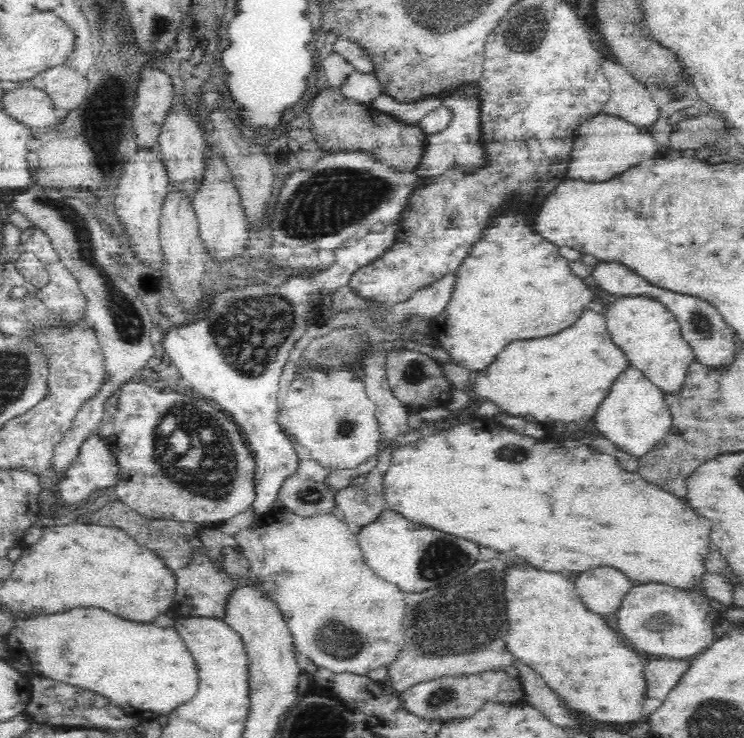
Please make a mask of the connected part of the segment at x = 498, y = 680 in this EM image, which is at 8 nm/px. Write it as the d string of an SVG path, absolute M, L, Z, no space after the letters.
M503 668L474 674L444 675L422 681L398 694L405 708L415 716L444 720L465 719L482 711L488 703L518 704L526 701L524 685L519 678L510 676Z

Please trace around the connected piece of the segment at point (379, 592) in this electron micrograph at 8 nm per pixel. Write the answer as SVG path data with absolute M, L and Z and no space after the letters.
M276 508L262 516L262 524L250 525L249 528L240 530L235 535L239 551L244 555L244 558L249 562L252 577L259 582L265 595L268 596L275 608L278 609L280 615L286 623L286 628L291 632L292 641L294 641L294 648L303 656L310 658L316 667L324 667L332 672L353 672L357 675L368 675L371 669L379 666L386 666L394 662L398 653L404 649L405 646L405 630L404 630L404 614L406 614L406 604L404 604L404 594L390 582L378 578L374 571L364 564L362 558L363 552L359 547L357 534L352 526L350 526L340 515L335 512L333 514L318 514L310 516L310 518L302 518L298 515L290 514L287 508Z

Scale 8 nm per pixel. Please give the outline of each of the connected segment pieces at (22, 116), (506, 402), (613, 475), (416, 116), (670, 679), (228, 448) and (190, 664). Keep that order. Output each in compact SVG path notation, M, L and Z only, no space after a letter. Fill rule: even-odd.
M27 84L4 92L2 111L32 132L44 131L60 123L46 93Z
M584 309L580 318L574 326L548 336L548 338L536 338L536 340L522 340L512 342L504 352L496 356L486 368L476 371L474 390L476 396L494 402L500 412L508 416L530 416L536 422L588 422L598 404L606 398L606 392L610 390L610 384L614 378L620 376L623 370L628 367L628 360L624 353L613 343L608 332L607 320L604 314L598 314L594 310Z
M477 417L462 420L460 424L456 424L455 426L456 428L442 430L442 432L426 433L422 438L410 442L410 444L404 444L402 448L393 450L390 466L383 476L381 484L383 499L388 510L397 512L406 520L414 522L414 524L422 524L422 526L428 526L428 528L438 530L438 532L446 532L446 534L452 534L452 536L458 536L458 538L472 540L478 546L486 546L486 548L490 548L490 550L494 550L498 554L502 554L502 552L516 554L516 556L528 560L532 566L542 568L546 572L572 570L574 574L577 574L586 570L586 568L592 568L592 566L616 566L616 568L620 568L622 572L625 572L630 580L636 582L636 584L660 583L682 590L686 589L688 592L698 591L702 584L702 576L706 573L702 562L704 557L710 552L710 548L708 548L710 544L710 540L708 540L710 521L698 518L698 515L688 506L686 499L678 498L671 492L666 492L659 486L646 482L638 474L624 472L616 464L614 456L596 454L596 452L588 450L588 446L584 446L580 442L574 442L574 440L550 440L550 442L542 444L542 442L530 440L528 436L520 436L520 434L514 434L514 432L508 432L508 430L498 430L498 426L494 426L494 422L490 422L490 420L486 424L480 424L480 420L477 420ZM566 448L570 450L570 456L574 460L568 458L568 456L566 456L568 462L564 460L564 450Z
M382 93L373 105L375 109L396 119L402 125L417 125L428 112L442 106L444 98L426 97L414 103L402 104Z
M652 657L645 661L645 677L647 682L646 696L663 701L671 688L679 681L681 674L690 668L690 660Z
M131 381L130 383L127 383L124 387L120 388L120 397L118 398L118 403L117 403L116 408L117 408L117 411L115 412L115 414L113 415L113 418L112 418L112 420L114 421L113 433L112 433L111 438L107 440L107 443L110 447L110 450L114 453L114 456L117 460L118 466L120 467L119 479L118 479L118 482L115 484L115 495L114 496L118 496L118 498L119 498L118 500L120 500L122 503L128 505L129 507L132 507L132 509L134 509L135 511L138 511L139 513L142 513L142 515L146 515L148 517L158 517L158 519L177 520L178 522L192 524L195 527L195 529L198 528L198 527L208 528L210 526L211 527L217 526L217 525L221 524L224 520L228 520L229 518L234 518L234 516L236 516L237 514L240 514L240 512L245 511L247 508L250 508L250 506L252 506L252 504L254 504L254 501L255 501L255 498L256 498L256 489L255 489L256 483L254 483L255 462L254 462L254 460L252 460L251 452L248 450L248 447L246 446L246 440L242 439L242 435L236 429L235 423L232 422L232 420L230 418L228 418L228 416L226 414L224 414L224 416L222 416L222 411L218 407L216 407L214 404L212 404L211 402L210 402L210 404L208 404L208 402L206 402L206 400L204 400L204 398L202 398L202 395L196 396L196 398L190 398L190 396L188 396L188 394L176 394L176 392L166 392L166 394L164 394L164 391L162 391L161 389L156 390L156 388L150 388L150 386L148 386L148 384L140 384L140 382L138 382L138 384L136 384L136 382ZM216 440L218 440L218 444L216 444L216 445L218 445L218 448L220 448L220 450L222 450L222 454L224 454L224 456L222 456L222 462L224 462L224 464L222 464L222 466L224 466L224 468L227 468L226 472L224 472L224 474L232 474L232 478L234 478L234 480L224 480L224 482L216 482L216 484L209 483L208 481L205 480L204 483L202 483L202 480L200 480L198 478L198 476L200 476L202 474L204 474L205 476L206 476L206 474L209 475L211 471L210 470L205 471L204 469L201 469L200 472L198 472L199 471L199 462L203 458L203 452L212 452L212 450L214 450L214 442L216 442ZM170 446L172 446L175 453L183 454L185 452L183 454L183 456L181 457L181 459L178 462L176 462L176 466L179 467L179 468L185 467L186 469L188 469L188 471L192 470L194 472L198 472L198 474L195 474L192 471L190 471L190 472L188 472L188 471L179 472L179 473L176 474L175 479L174 479L173 476L175 474L171 474L171 472L177 472L178 468L174 465L168 466L168 461L170 462L170 461L175 459L175 453L171 453L172 450L170 450L170 451L166 452L166 454L168 454L168 455L165 454L165 458L164 458L164 454L161 455L161 458L154 458L154 452L160 452L160 450L156 450L156 448L166 448L166 450L168 450L168 448L170 448Z
M72 608L68 612L19 616L14 619L8 636L13 645L28 658L33 674L95 692L124 710L128 716L157 718L184 704L198 690L198 671L192 656L182 644L175 628L156 626L152 622L124 620L104 608Z

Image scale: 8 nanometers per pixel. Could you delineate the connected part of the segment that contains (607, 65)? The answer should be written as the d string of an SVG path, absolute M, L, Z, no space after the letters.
M603 61L602 68L609 80L611 96L603 114L617 116L643 128L655 124L660 117L657 102L642 81L638 81L624 65Z

